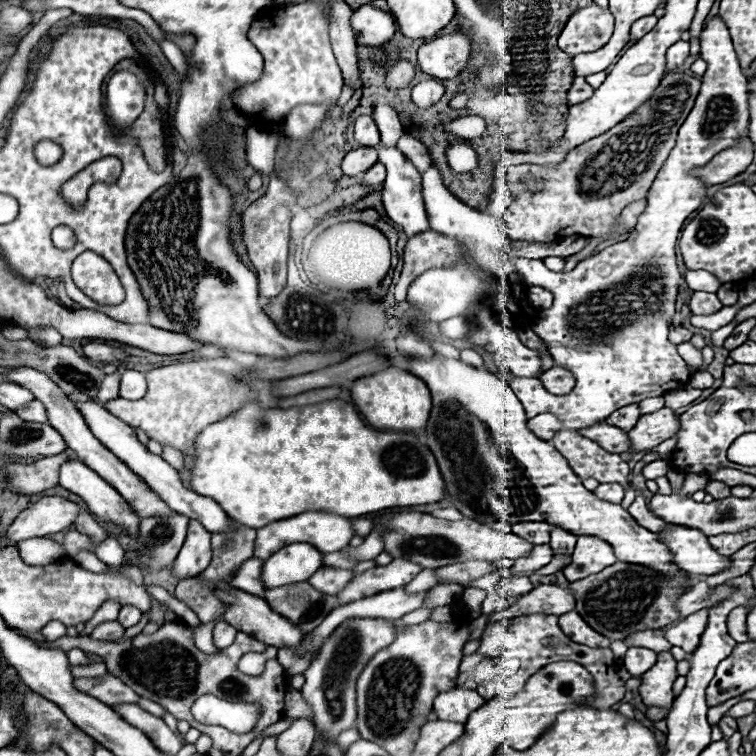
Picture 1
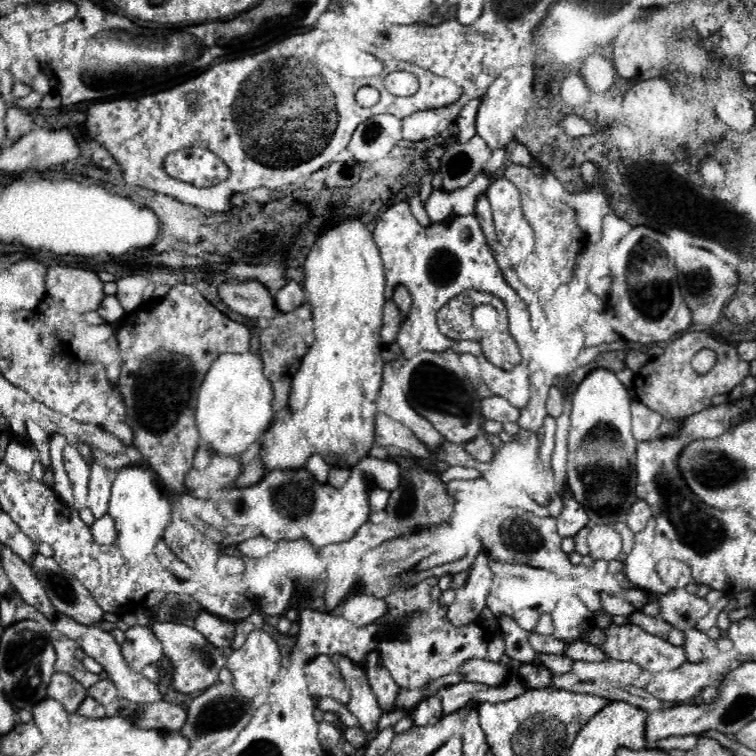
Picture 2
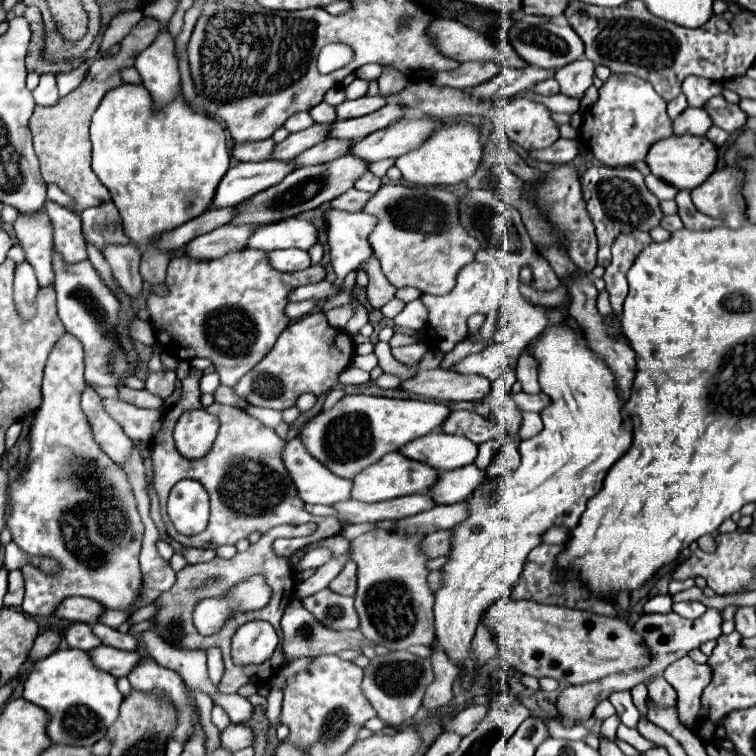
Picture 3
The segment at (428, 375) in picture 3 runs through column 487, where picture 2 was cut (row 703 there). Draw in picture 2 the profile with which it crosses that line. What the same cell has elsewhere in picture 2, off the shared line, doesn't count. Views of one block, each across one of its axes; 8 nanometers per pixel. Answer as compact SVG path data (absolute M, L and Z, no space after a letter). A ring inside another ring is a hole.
M372 652L368 656L368 682L372 684L372 692L376 692L376 698L380 700L380 708L384 714L394 712L396 708L396 696L398 696L398 686L392 680L392 676L388 674L388 670L384 670L378 664L378 656Z

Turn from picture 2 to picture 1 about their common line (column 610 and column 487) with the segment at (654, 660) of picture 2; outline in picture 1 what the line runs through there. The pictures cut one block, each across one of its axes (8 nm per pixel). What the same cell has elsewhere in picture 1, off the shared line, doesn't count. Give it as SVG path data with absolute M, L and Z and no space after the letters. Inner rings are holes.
M530 614L530 616L520 616L520 618L510 618L510 620L502 620L496 624L488 624L482 638L480 638L480 646L476 650L476 654L484 656L484 658L494 658L494 656L502 656L502 652L506 650L514 650L514 654L522 660L520 668L516 674L512 674L506 682L504 688L508 692L518 692L522 690L522 686L526 684L526 680L538 672L538 668L544 668L546 664L554 662L554 660L574 660L578 664L582 664L596 682L596 698L594 698L594 706L596 708L612 708L614 704L618 704L624 698L626 692L626 682L618 676L616 668L614 668L614 656L610 648L604 650L594 650L582 644L572 642L560 628L558 628L558 616L548 616L548 614Z

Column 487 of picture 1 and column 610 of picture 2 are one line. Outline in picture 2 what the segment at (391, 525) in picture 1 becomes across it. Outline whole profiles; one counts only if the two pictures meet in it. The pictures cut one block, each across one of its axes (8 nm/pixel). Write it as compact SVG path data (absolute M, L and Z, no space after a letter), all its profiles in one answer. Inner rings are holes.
M592 526L588 534L588 548L594 560L618 560L622 552L622 538L612 526Z

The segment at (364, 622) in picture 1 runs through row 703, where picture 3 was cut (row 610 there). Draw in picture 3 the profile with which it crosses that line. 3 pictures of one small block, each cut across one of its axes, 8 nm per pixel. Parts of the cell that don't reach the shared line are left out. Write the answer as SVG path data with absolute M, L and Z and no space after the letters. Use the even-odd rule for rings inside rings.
M320 590L308 598L302 598L302 606L316 616L316 620L330 630L356 630L358 614L354 598L334 594L332 590Z

